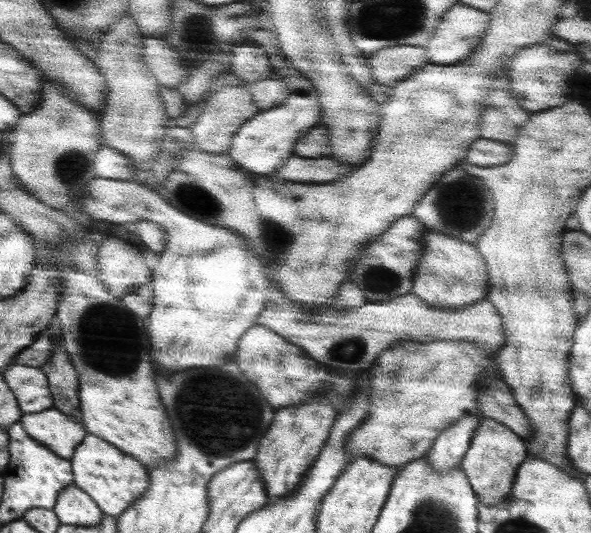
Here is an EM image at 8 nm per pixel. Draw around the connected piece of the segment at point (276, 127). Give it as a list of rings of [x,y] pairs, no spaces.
[[[285,76],[281,80],[286,82],[290,97],[282,105],[261,110],[255,117],[244,122],[232,138],[232,145],[226,154],[240,168],[261,176],[271,176],[285,166],[288,159],[295,155],[296,142],[320,124],[323,116],[323,107],[310,80],[303,76]]]

